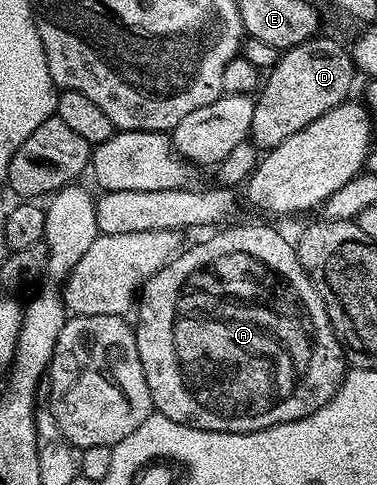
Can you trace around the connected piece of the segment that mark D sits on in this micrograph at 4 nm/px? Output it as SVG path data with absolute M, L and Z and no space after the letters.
M318 34L299 46L280 53L277 65L268 69L266 78L255 96L251 130L252 143L258 149L268 150L279 146L291 134L303 130L327 110L346 103L349 87L355 77L353 57L341 44L329 36Z

